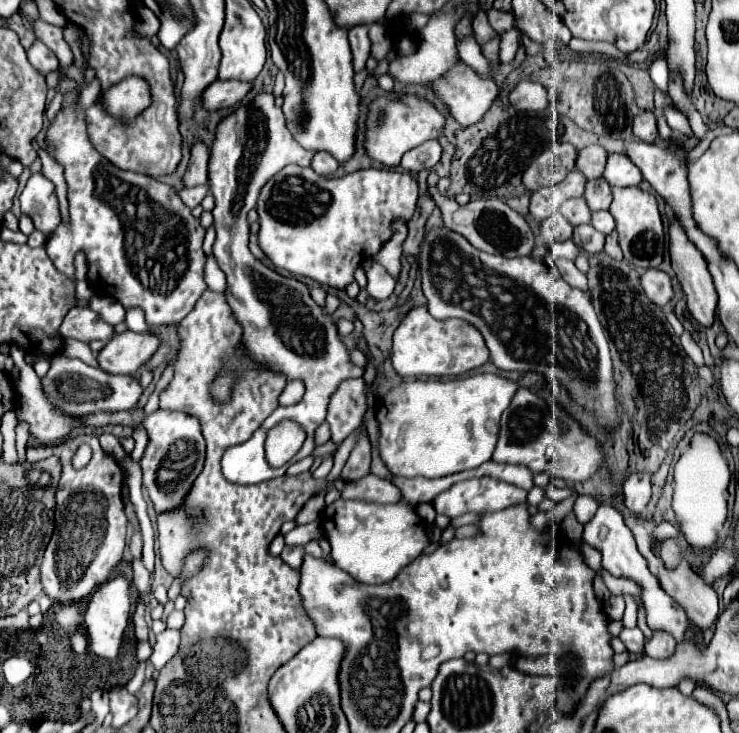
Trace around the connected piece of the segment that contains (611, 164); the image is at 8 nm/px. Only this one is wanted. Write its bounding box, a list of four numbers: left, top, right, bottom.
[603,153,641,187]

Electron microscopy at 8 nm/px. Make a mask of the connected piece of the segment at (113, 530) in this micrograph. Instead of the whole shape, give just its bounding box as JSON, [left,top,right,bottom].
[27,435,127,605]

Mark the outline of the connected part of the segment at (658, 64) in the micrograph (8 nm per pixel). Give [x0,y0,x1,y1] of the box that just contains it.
[649,59,669,93]

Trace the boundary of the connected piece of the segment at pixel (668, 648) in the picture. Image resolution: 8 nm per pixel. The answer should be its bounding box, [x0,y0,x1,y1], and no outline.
[645,633,675,659]

